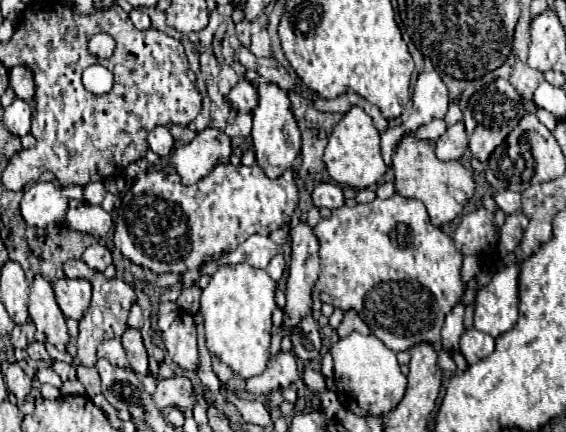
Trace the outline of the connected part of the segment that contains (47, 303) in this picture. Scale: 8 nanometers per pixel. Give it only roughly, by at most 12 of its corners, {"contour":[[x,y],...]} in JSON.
{"contour":[[36,275],[30,317],[58,351],[66,351],[66,319],[52,285]]}

